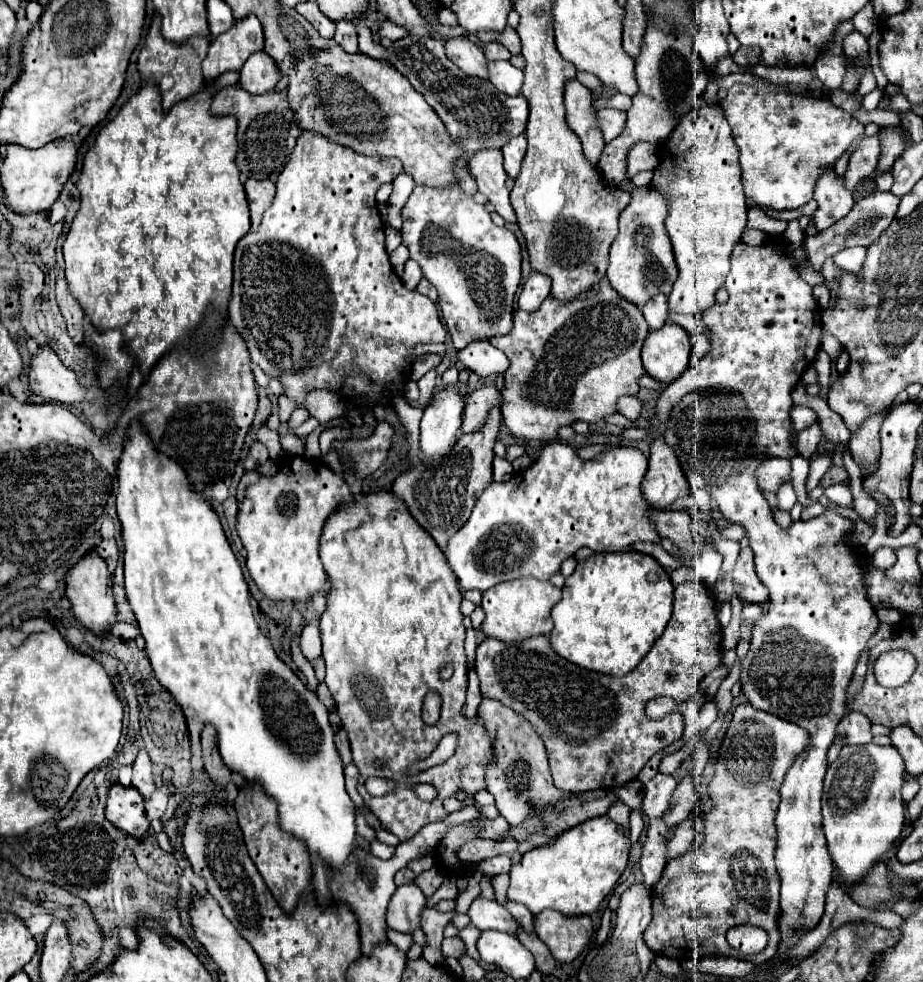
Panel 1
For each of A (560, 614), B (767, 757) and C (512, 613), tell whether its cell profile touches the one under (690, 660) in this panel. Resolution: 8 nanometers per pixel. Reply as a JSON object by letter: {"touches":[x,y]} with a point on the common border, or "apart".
{"A":{"touches":[609,674]},"B":"apart","C":{"touches":[516,641]}}

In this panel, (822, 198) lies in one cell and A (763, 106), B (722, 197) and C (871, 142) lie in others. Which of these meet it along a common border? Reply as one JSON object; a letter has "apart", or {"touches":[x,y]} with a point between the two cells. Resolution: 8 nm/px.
{"A":{"touches":[818,180]},"B":"apart","C":{"touches":[845,186]}}

